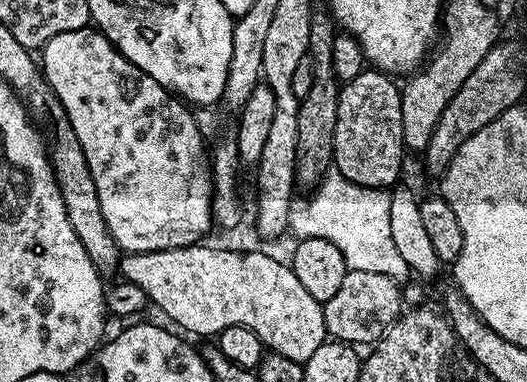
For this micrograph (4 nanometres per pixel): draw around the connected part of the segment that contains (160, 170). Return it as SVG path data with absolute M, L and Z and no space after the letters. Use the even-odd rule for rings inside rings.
M98 29L61 32L61 36L53 36L42 46L42 54L41 73L65 108L73 132L77 132L93 184L97 184L101 216L105 216L105 224L120 251L135 254L194 246L203 238L202 234L213 230L213 187L205 161L205 134L197 128L192 111L157 80L134 66Z

